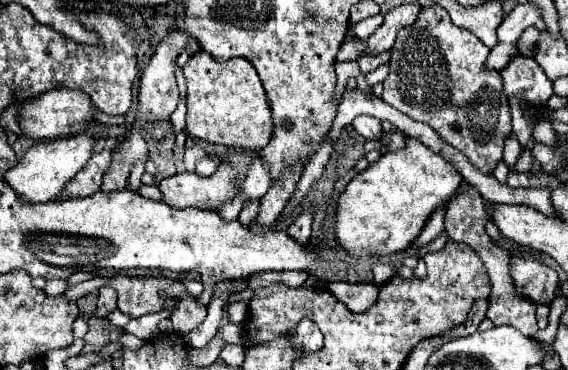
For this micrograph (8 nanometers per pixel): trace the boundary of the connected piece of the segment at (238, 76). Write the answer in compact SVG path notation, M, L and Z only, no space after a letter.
M198 51L184 65L188 85L188 115L186 131L202 141L216 145L240 147L266 147L272 139L272 119L264 87L254 67L234 57L228 61L214 61L208 53Z

